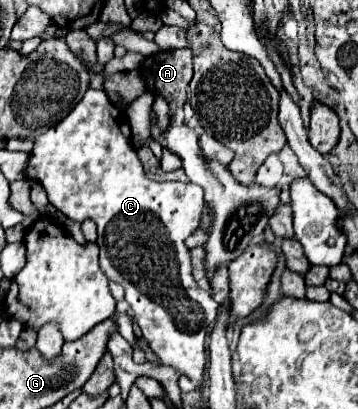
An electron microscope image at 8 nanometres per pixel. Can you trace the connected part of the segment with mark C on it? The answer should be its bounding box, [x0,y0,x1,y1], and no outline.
[26,90,219,392]

